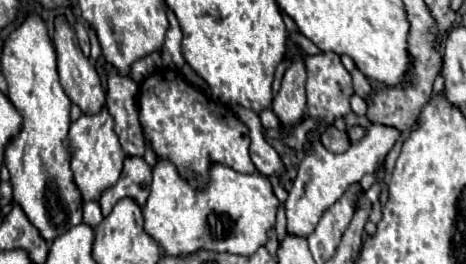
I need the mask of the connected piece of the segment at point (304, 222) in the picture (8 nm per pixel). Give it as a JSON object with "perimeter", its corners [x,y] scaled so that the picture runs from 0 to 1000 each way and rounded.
{"perimeter":[[[798,473],[798,481],[790,481],[790,511],[768,549],[755,549],[734,587],[721,587],[721,580],[695,564],[682,527],[665,519],[670,572],[652,587],[652,610],[644,617],[639,663],[627,693],[618,761],[609,769],[614,830],[618,830],[618,883],[639,890],[639,898],[665,898],[674,883],[687,822],[738,739],[738,723],[751,701],[773,693],[785,655],[803,655],[815,640],[833,572],[841,572],[841,557],[854,542],[858,511],[863,511],[863,496],[850,481]]]}

